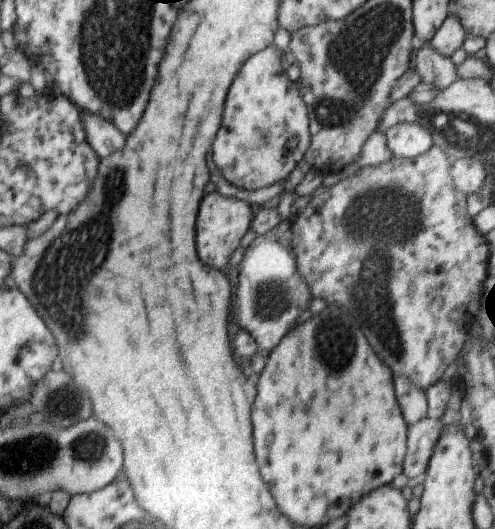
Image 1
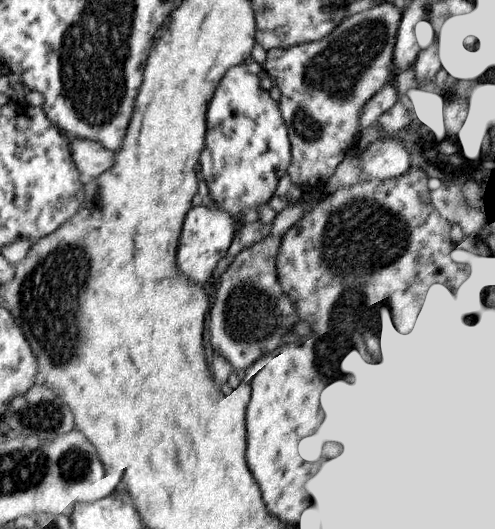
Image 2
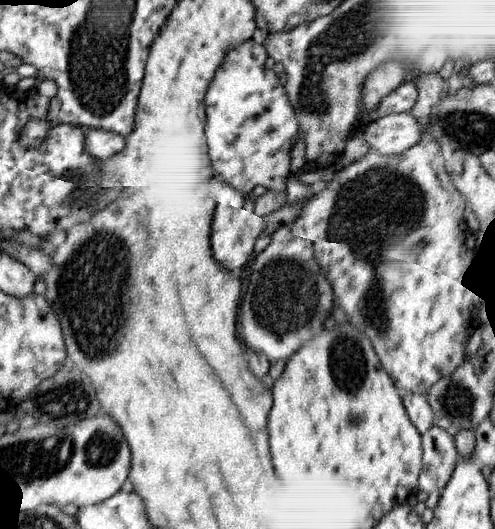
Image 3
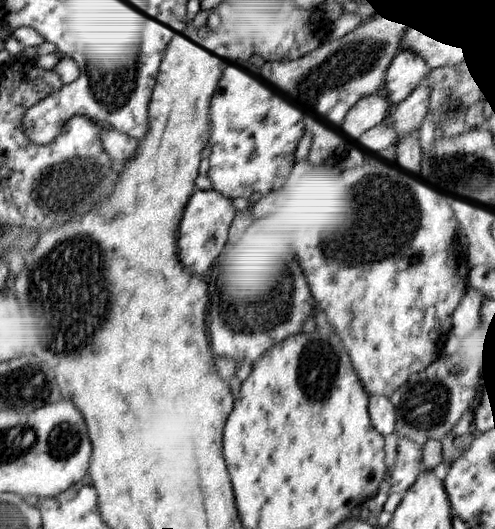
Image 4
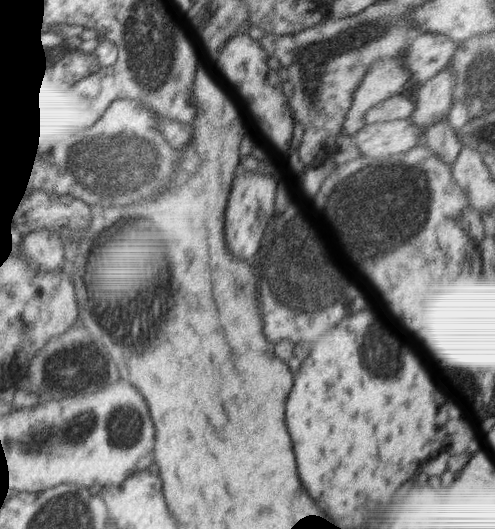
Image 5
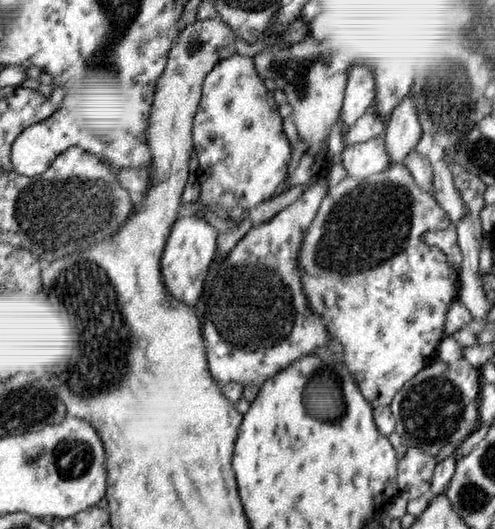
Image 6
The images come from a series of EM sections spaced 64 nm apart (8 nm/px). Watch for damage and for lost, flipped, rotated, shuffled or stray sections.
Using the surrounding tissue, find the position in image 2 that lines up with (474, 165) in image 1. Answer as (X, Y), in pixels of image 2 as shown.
(455, 187)

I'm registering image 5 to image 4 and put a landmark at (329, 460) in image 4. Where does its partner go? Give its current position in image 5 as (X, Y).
(394, 423)

